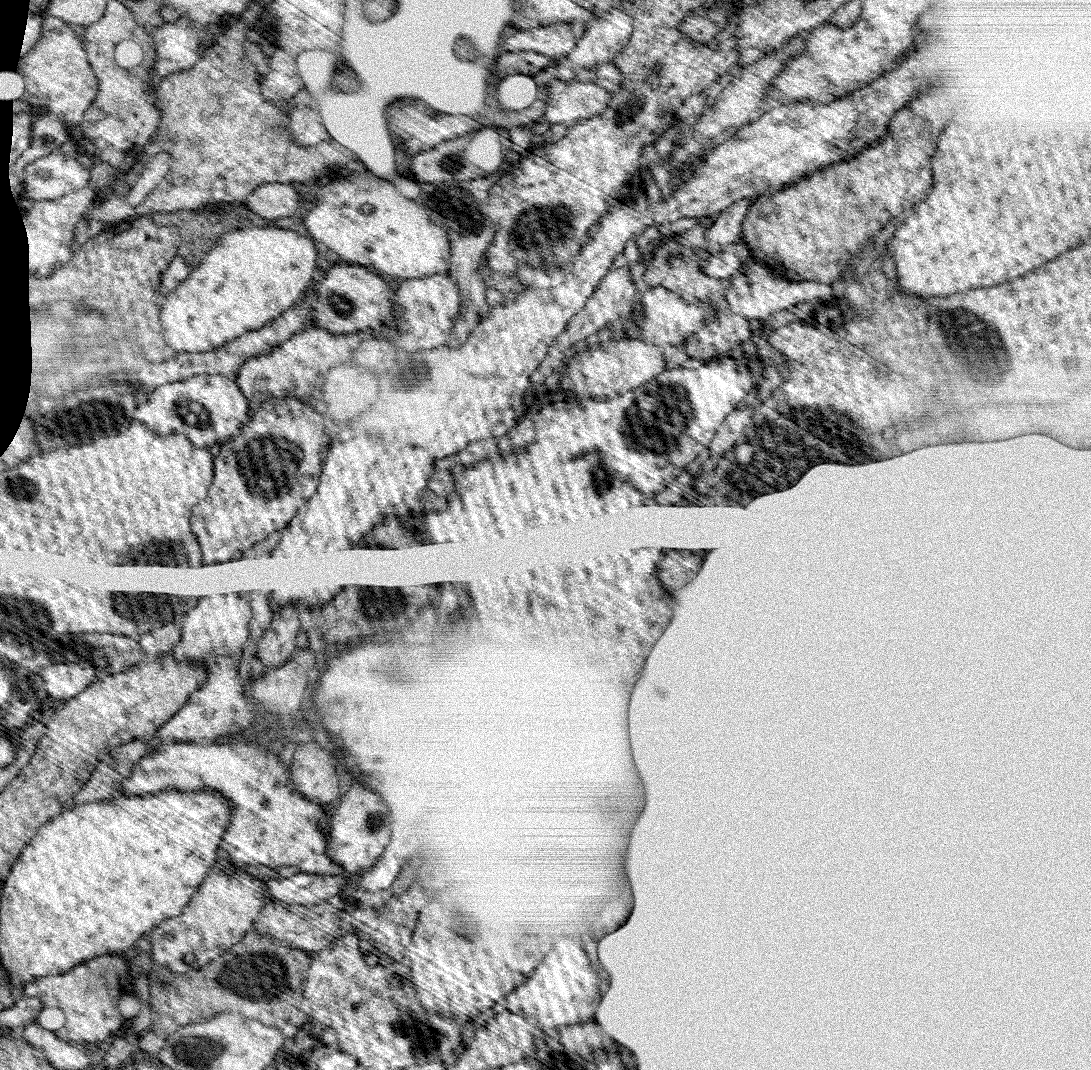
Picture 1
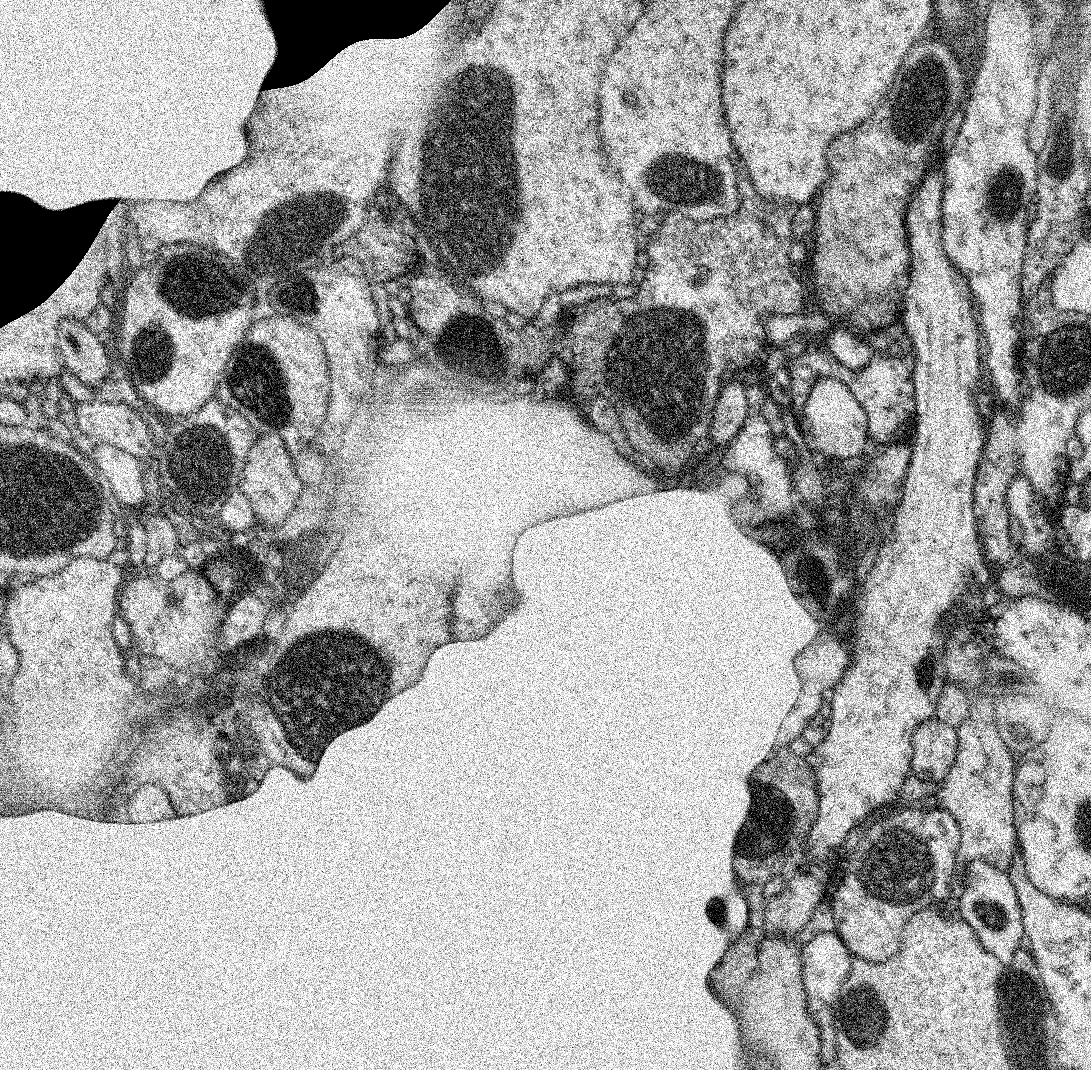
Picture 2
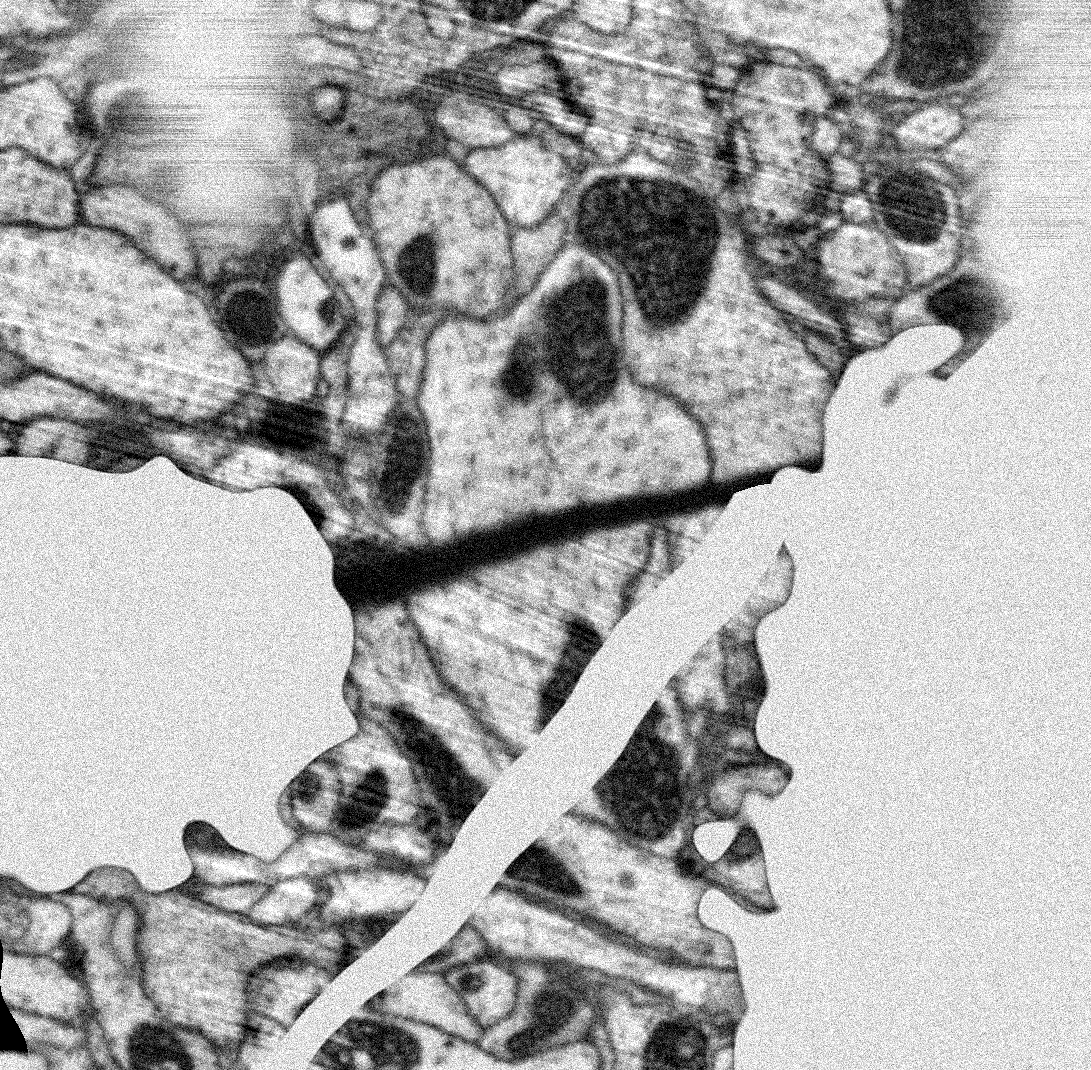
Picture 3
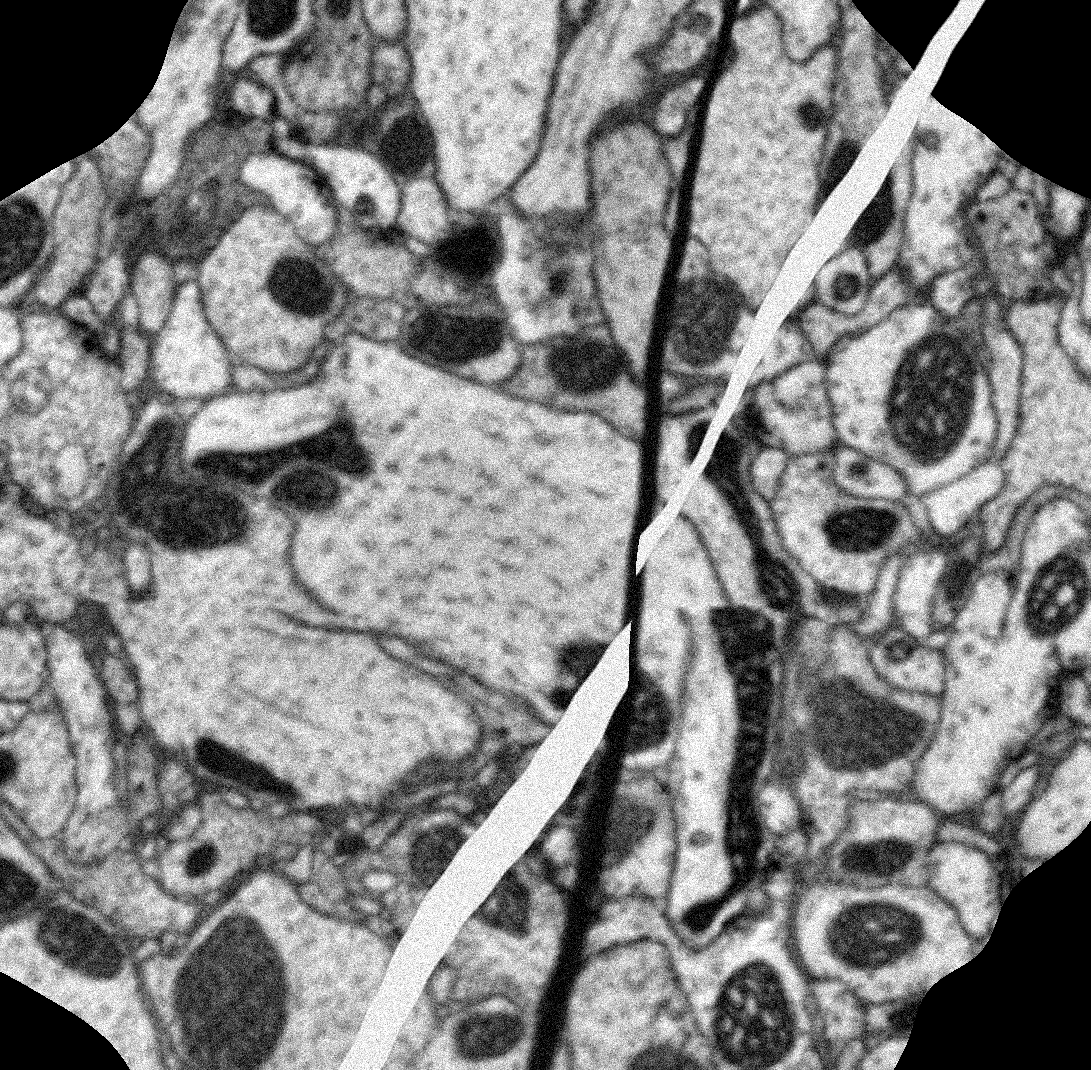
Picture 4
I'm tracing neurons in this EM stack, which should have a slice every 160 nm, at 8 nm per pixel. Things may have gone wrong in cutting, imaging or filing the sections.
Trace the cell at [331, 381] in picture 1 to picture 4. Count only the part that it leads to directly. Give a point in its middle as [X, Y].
[766, 467]

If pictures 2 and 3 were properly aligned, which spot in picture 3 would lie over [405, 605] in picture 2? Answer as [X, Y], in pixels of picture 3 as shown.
[698, 335]

